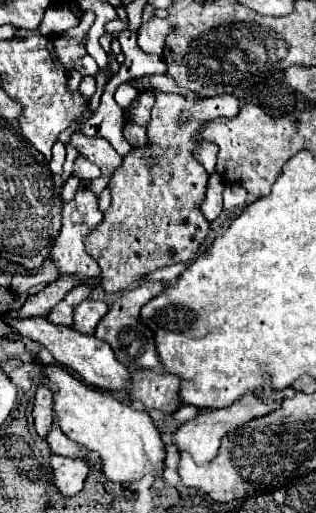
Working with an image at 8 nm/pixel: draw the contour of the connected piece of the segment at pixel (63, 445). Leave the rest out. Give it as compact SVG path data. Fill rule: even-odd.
M54 424L54 428L50 430L50 436L46 438L46 442L50 444L52 452L54 454L60 454L60 456L72 456L72 458L80 458L80 460L88 460L90 456L90 450L82 448L80 444L74 444L72 440L68 440L64 436L64 432L58 428L58 424Z

